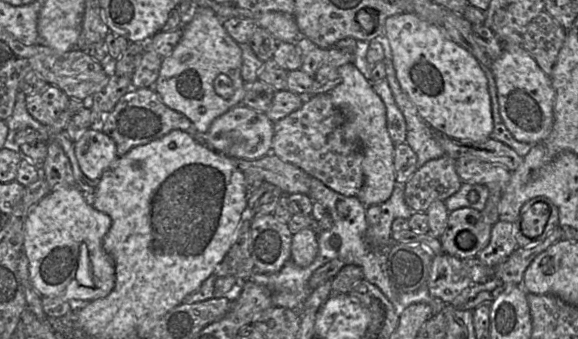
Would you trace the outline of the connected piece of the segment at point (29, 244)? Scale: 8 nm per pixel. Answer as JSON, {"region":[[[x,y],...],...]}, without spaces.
{"region":[[[76,185],[59,186],[43,197],[30,210],[25,223],[24,253],[29,262],[30,279],[37,292],[42,297],[68,301],[74,309],[109,295],[115,286],[115,264],[103,248],[103,239],[111,224],[111,217],[89,204]]]}

